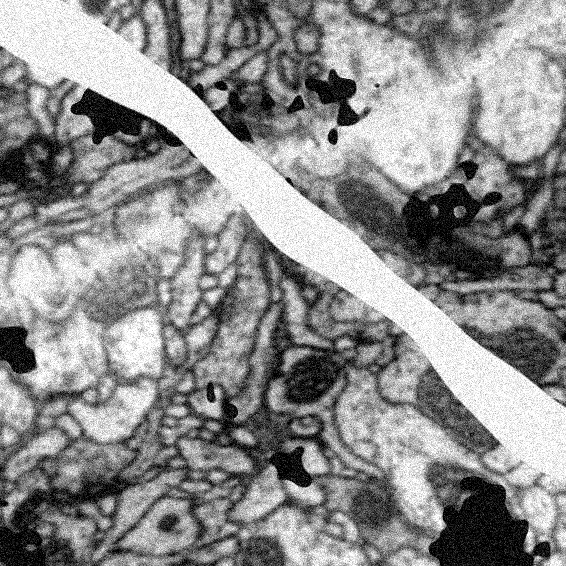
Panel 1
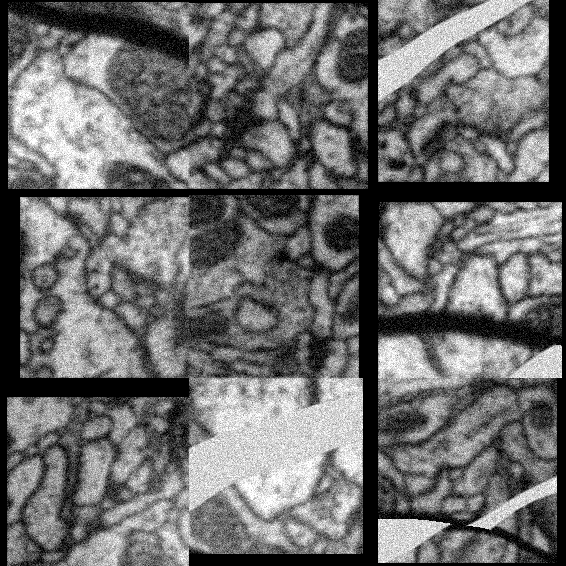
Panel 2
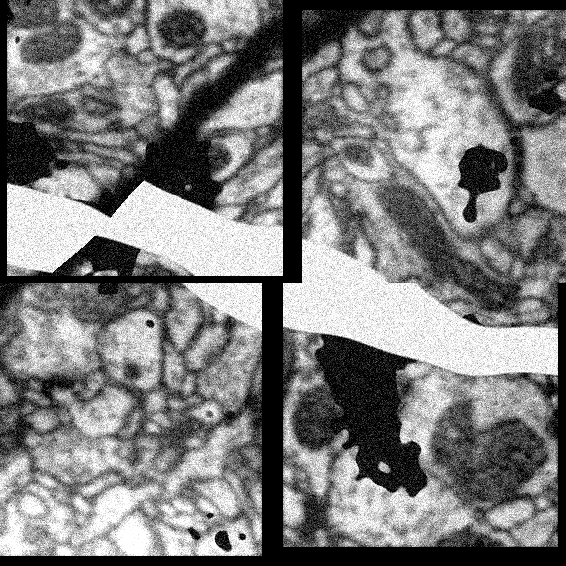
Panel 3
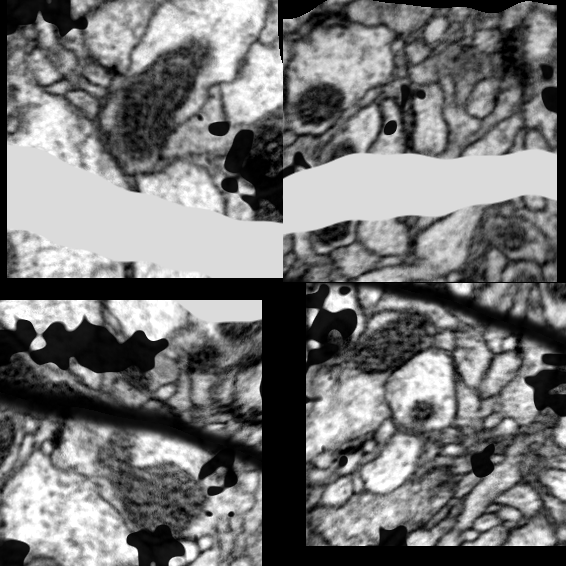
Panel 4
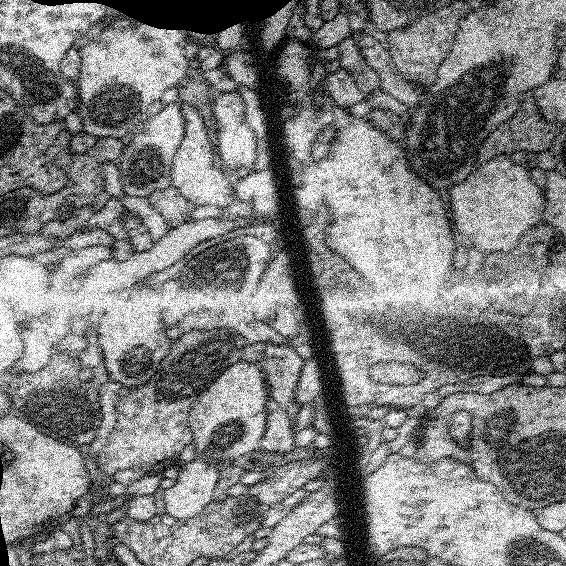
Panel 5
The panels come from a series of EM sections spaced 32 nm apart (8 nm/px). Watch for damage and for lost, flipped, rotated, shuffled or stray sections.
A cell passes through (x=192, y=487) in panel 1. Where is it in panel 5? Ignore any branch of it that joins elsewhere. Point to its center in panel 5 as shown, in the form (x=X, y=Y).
(x=305, y=552)

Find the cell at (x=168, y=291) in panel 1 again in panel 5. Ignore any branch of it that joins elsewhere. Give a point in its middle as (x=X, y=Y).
(x=254, y=352)

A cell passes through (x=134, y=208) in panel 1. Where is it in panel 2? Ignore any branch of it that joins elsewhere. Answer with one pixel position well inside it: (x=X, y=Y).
(x=417, y=421)

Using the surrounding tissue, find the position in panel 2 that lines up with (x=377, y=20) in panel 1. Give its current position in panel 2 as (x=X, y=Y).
(x=111, y=305)

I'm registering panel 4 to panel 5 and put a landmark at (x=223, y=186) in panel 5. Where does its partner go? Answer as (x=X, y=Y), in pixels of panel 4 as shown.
(x=404, y=239)

